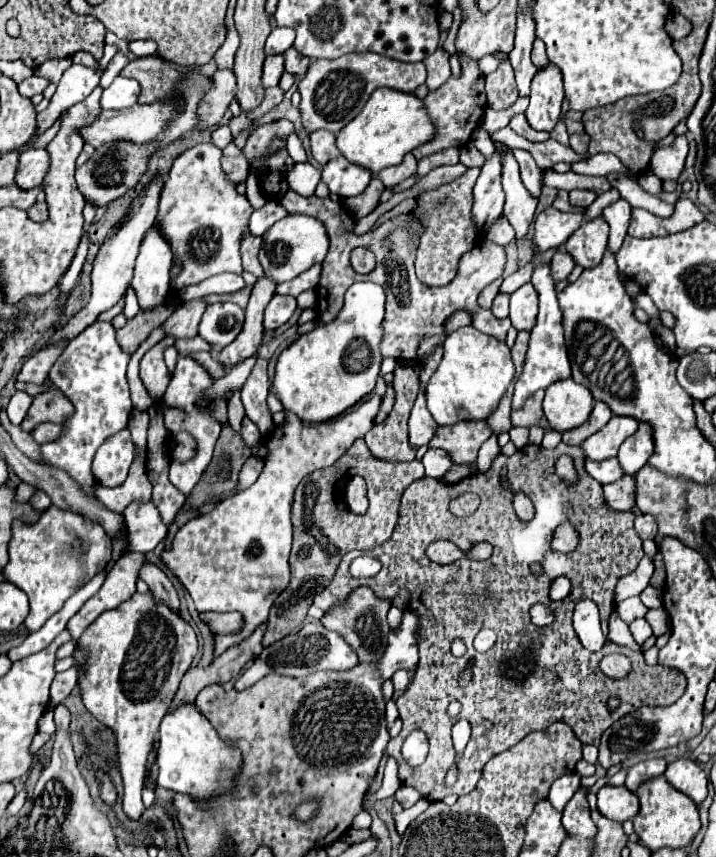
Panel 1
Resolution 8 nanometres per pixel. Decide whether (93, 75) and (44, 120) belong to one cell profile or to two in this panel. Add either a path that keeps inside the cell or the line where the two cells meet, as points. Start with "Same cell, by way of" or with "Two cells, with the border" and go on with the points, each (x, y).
Same cell, by way of (77, 80)

